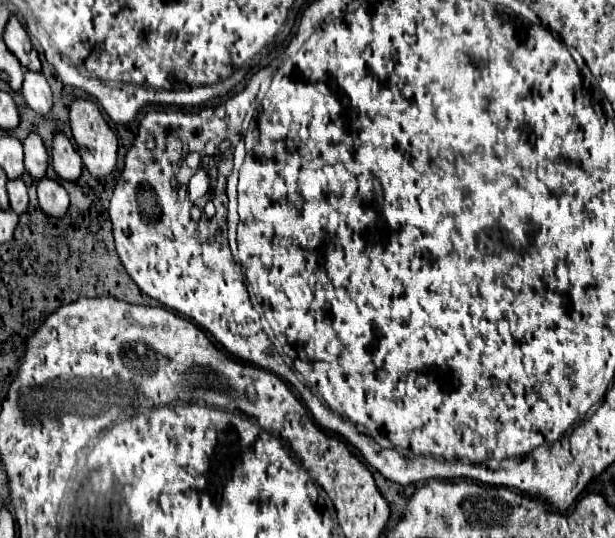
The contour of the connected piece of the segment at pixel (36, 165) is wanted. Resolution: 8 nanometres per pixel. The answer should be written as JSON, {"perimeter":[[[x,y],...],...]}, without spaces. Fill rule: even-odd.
{"perimeter":[[[29,134],[23,142],[25,146],[25,170],[31,174],[33,180],[45,178],[47,166],[49,166],[49,156],[47,150],[37,134]]]}

